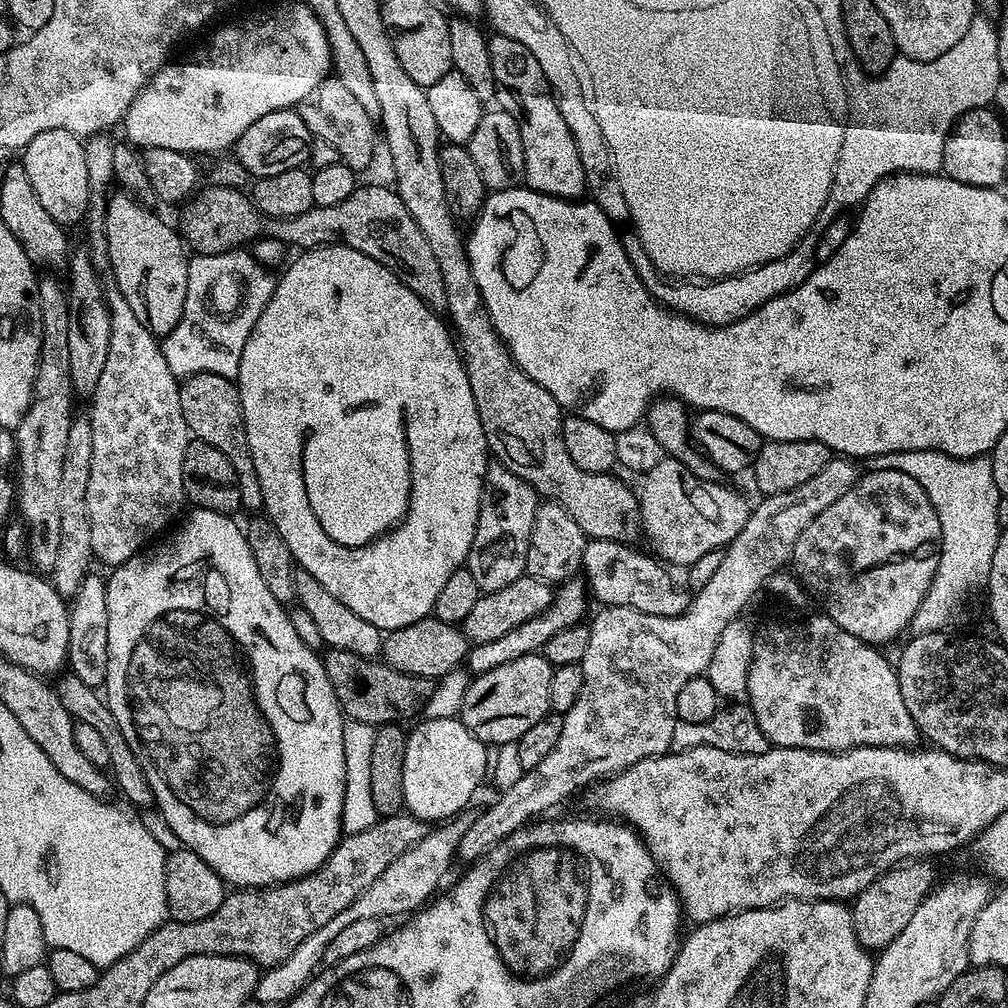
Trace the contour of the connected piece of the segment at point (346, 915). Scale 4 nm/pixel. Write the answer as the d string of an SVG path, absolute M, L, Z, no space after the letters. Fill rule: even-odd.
M465 810L459 816L453 816L451 820L433 827L426 834L426 838L410 846L406 854L398 854L398 858L394 858L394 862L390 862L390 866L386 866L386 870L382 870L382 874L378 874L378 878L374 878L374 882L370 882L370 886L366 886L366 890L362 890L362 894L350 906L346 906L346 910L342 910L342 914L334 914L334 918L330 918L326 926L318 926L318 930L314 930L314 934L310 934L310 938L306 938L306 942L302 942L302 946L298 946L298 950L290 954L290 958L286 958L281 964L271 965L261 975L256 987L255 999L261 1000L264 1004L283 1005L293 996L297 996L312 981L312 977L317 975L318 969L324 964L326 946L330 946L330 941L345 926L350 926L362 918L381 922L387 921L387 916L404 918L423 908L437 895L436 887L443 882L444 875L451 870L452 859L454 861L457 859L462 838L466 830L474 826L476 817L475 811Z

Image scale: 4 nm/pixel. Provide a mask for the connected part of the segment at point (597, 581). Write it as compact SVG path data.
M589 539L584 545L582 576L591 595L610 608L626 606L642 610L642 614L681 616L690 603L689 589L682 584L680 588L679 582L667 572L669 569L655 555L647 554L623 540Z

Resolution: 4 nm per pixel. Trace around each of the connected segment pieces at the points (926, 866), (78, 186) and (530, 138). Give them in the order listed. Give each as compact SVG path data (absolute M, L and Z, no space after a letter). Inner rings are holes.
M917 858L911 862L896 865L883 872L870 886L866 886L851 901L852 921L858 942L869 950L883 950L902 934L902 929L914 918L914 910L932 891L938 877L932 869L931 859Z
M46 130L38 134L22 150L22 163L34 194L42 201L42 210L50 213L54 222L71 226L88 215L88 183L86 182L86 154L84 140L66 130Z
M493 35L488 41L488 49L494 66L495 103L518 122L518 134L522 134L527 187L547 196L557 196L559 200L581 199L586 192L582 158L574 146L574 138L570 138L570 126L566 126L566 118L562 118L542 74L542 66L538 66L538 58L534 58L522 42L514 42L514 38L505 36Z

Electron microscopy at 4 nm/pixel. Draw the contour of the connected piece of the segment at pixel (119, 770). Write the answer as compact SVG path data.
M73 674L64 675L61 675L54 684L58 698L62 698L62 706L66 706L66 710L72 715L73 721L88 723L93 730L98 730L98 734L105 740L110 753L111 779L114 781L115 787L116 784L120 787L121 794L133 804L129 805L136 810L148 807L151 809L156 803L154 790L150 790L150 782L142 770L142 762L138 762L134 750L130 750L130 742L126 742L126 738L122 738L122 729L118 726L114 714L110 714L107 699L97 689L86 685Z

